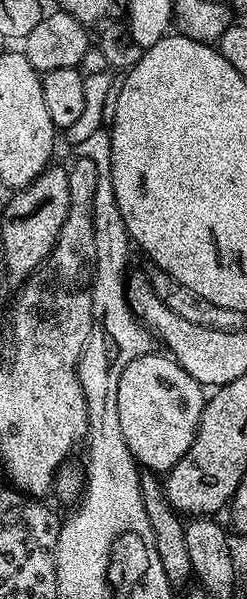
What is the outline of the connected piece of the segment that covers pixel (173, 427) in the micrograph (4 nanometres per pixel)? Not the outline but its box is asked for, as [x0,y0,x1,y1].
[119,351,207,475]

